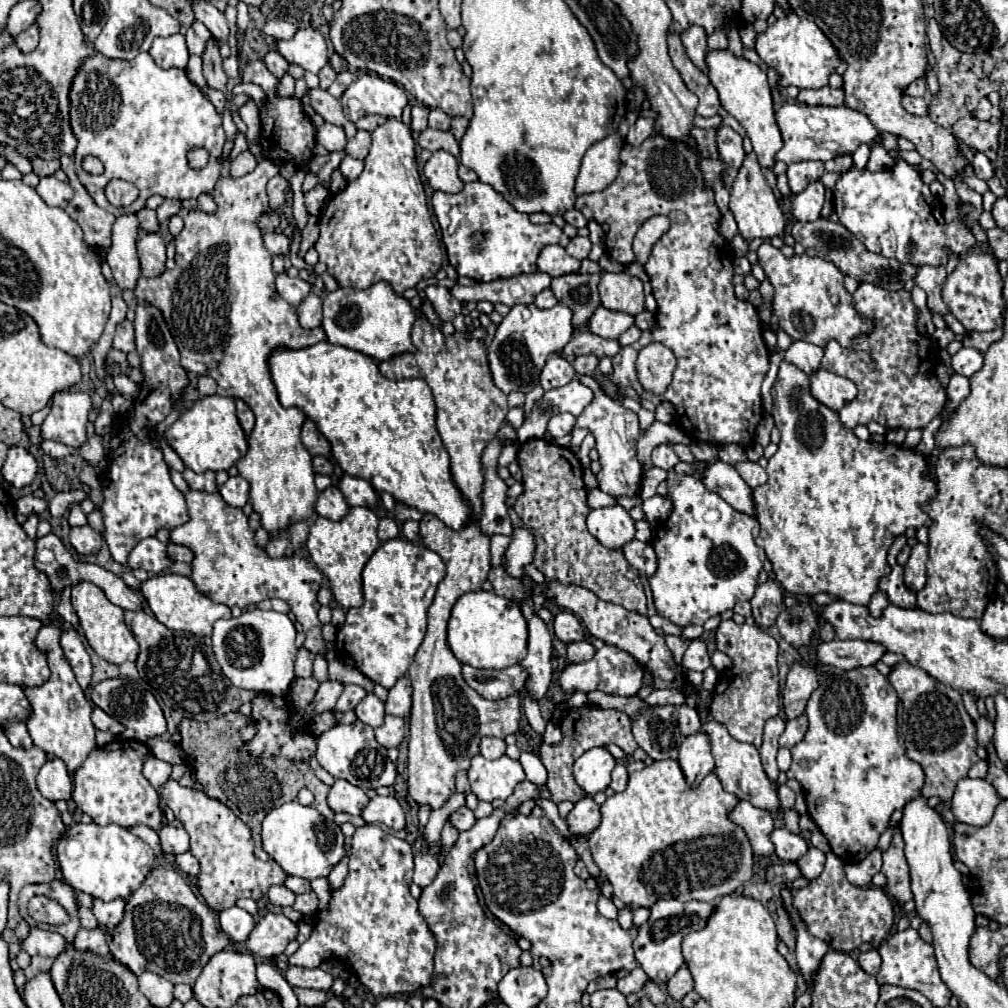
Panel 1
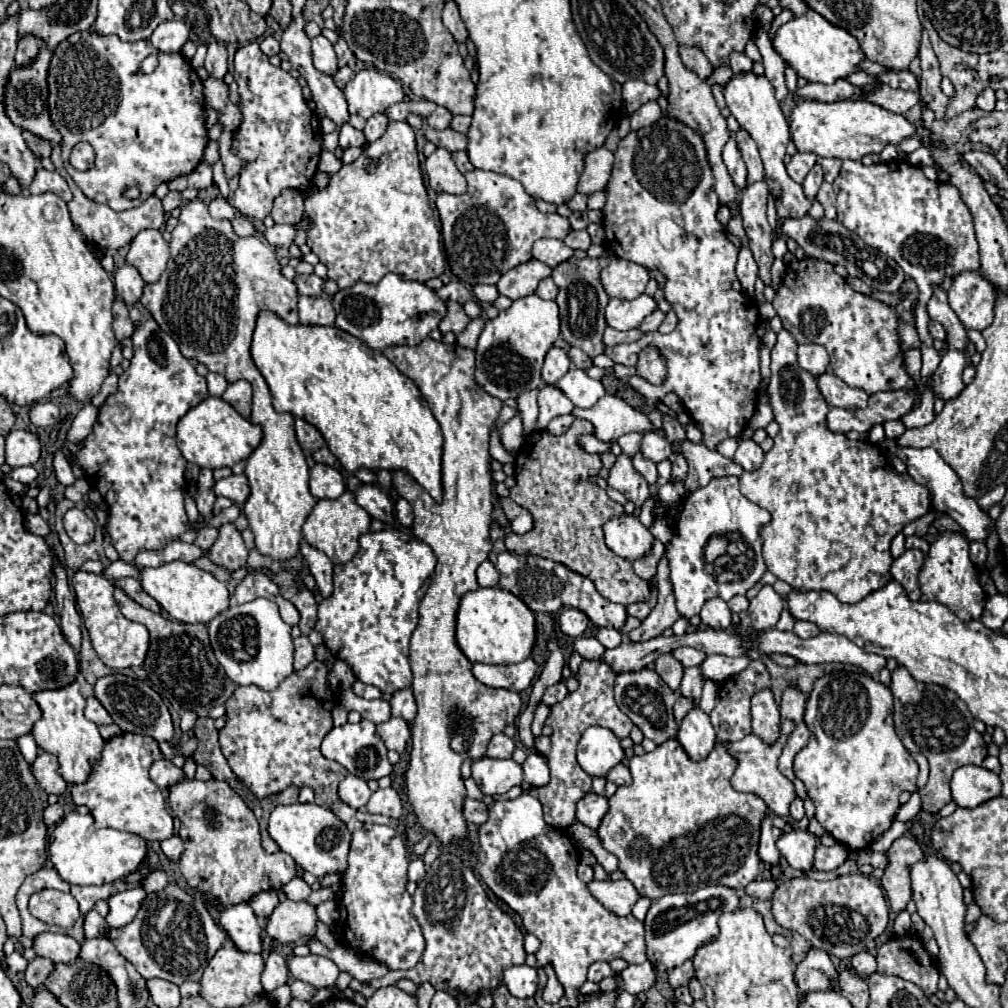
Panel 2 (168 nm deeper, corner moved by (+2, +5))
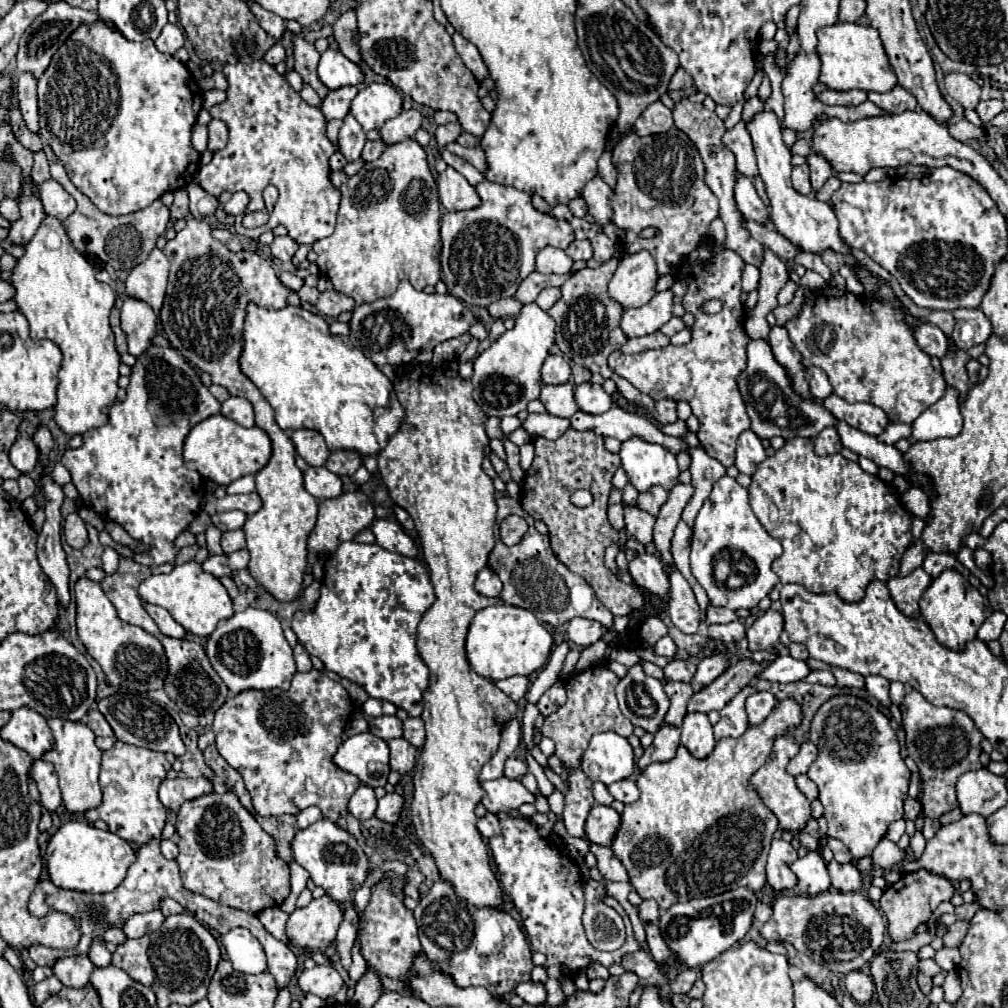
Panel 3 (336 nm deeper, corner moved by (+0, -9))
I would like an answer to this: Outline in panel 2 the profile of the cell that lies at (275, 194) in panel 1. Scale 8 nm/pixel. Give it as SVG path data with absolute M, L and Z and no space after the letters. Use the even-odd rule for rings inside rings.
M283 190L275 202L273 202L273 210L271 210L271 218L275 220L275 224L299 224L301 218L305 216L305 206L303 206L303 198L297 190Z

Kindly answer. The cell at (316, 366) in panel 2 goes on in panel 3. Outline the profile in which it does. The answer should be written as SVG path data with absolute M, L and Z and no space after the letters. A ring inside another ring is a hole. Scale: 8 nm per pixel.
M247 304L247 316L245 316L245 326L243 326L243 352L241 352L241 358L239 358L239 364L241 364L241 372L259 388L259 392L265 396L265 400L271 404L271 408L275 410L275 420L277 424L283 428L283 430L297 430L297 428L311 428L311 430L319 430L325 438L327 438L327 446L329 450L357 450L359 454L363 456L371 456L371 454L377 454L385 448L389 436L393 436L401 422L403 422L403 406L393 398L391 390L393 390L393 384L391 380L361 352L357 350L347 336L333 336L331 330L329 330L329 322L321 316L321 314L313 314L309 310L305 310L303 306L287 306L287 308L281 308L281 310L267 310L267 308L259 308L257 304Z

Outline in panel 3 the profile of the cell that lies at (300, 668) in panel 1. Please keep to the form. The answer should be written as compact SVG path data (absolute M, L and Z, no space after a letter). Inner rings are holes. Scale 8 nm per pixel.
M297 644L293 650L295 650L295 662L297 662L297 670L299 670L299 672L309 672L313 666L311 666L311 658L309 658L309 654L305 652L305 648L303 648L301 644Z

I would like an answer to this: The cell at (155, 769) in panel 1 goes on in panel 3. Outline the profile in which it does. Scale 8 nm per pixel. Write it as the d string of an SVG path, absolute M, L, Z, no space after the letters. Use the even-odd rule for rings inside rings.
M205 776L175 778L175 780L163 780L163 784L159 788L159 798L165 808L171 808L173 812L177 812L183 802L199 798L209 792L213 792L213 784Z

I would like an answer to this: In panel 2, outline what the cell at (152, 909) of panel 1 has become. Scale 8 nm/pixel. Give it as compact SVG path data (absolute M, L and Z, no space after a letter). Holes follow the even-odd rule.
M175 882L157 894L147 894L141 910L123 928L109 932L121 956L125 956L143 978L165 978L173 984L199 980L207 962L221 948L227 934L209 914L201 894L179 888Z

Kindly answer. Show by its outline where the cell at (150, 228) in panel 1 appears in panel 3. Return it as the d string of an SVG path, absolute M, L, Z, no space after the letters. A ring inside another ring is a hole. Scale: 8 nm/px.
M61 162L51 164L51 178L57 180L77 200L75 212L63 222L63 224L67 224L67 236L69 236L71 244L75 246L75 250L81 254L99 256L113 270L119 270L119 268L131 270L131 268L135 268L135 264L141 264L149 256L149 252L155 248L157 238L167 230L169 208L163 206L161 200L155 200L147 208L141 208L127 216L107 216L107 214L99 212L99 208L73 186L73 182L69 180Z

